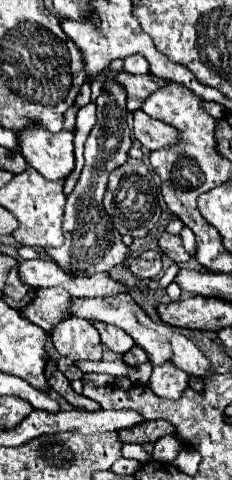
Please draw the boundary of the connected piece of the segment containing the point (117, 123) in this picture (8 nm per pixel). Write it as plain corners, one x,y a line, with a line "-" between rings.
107,66
103,70
103,94
95,100
97,104
97,124
93,126
87,142
85,142
85,166
81,170
79,182
75,190
67,196
65,218
63,218
63,234
65,244
59,248
45,248
45,254
57,262
71,276
93,276
93,274
109,274
117,264
123,264
129,256
129,248
123,244
121,234
107,220
107,212
103,208
103,194
107,188
107,176
127,160
127,152
133,146
131,130
127,126
127,92
115,80
119,72

